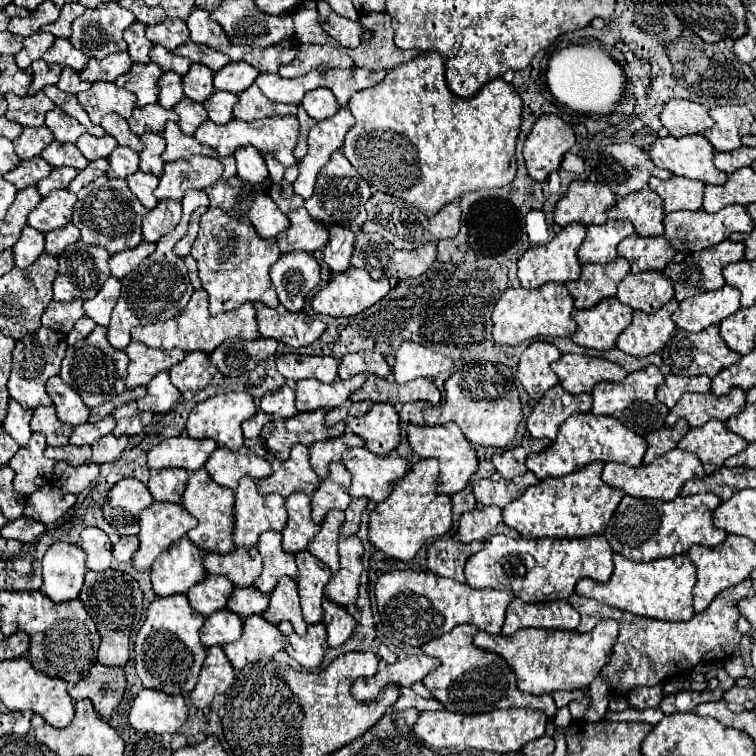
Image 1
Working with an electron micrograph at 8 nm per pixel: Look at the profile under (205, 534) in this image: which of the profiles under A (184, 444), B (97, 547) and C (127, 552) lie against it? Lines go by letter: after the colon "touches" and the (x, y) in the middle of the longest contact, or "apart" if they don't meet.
A: touches (196, 469)
B: apart
C: apart

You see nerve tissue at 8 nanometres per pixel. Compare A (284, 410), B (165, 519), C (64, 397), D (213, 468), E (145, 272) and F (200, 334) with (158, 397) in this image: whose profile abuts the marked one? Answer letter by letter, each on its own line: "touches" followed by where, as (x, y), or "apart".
A: apart
B: apart
C: apart
D: apart
E: apart
F: apart

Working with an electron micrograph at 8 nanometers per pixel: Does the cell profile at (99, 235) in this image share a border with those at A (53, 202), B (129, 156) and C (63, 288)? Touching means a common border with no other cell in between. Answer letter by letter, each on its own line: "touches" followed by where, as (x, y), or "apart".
A: touches (72, 207)
B: touches (114, 178)
C: touches (96, 245)

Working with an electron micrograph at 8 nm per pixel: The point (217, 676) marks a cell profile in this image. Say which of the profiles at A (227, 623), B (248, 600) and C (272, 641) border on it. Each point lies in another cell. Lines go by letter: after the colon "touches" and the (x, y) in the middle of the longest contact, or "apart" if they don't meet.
A: touches (214, 645)
B: apart
C: touches (228, 659)

